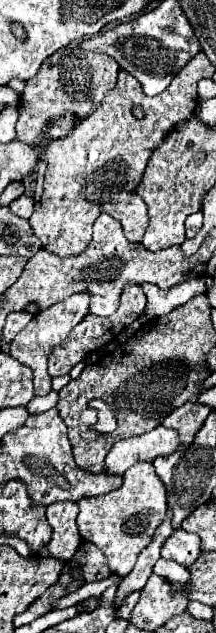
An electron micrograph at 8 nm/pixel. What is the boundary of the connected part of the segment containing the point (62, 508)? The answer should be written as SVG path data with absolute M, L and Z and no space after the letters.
M62 501L46 507L46 521L52 527L52 539L48 543L48 549L54 557L66 563L76 553L82 541L76 527L76 517L78 517L78 505L70 501Z

